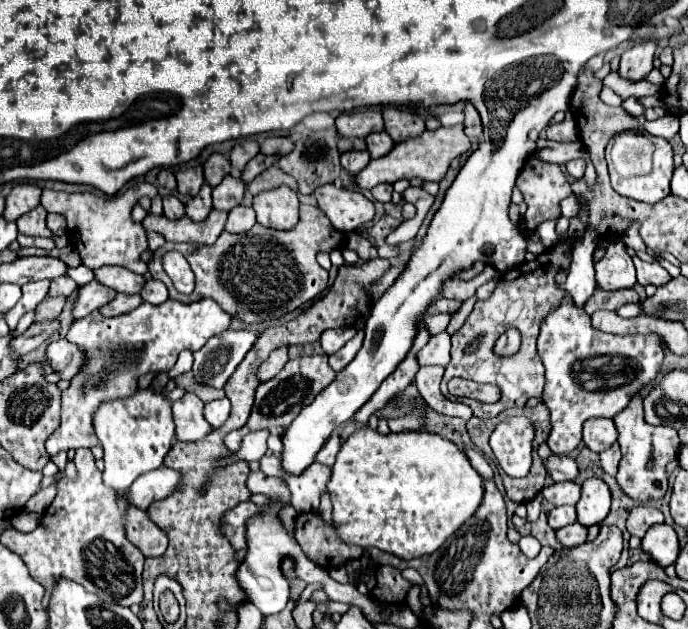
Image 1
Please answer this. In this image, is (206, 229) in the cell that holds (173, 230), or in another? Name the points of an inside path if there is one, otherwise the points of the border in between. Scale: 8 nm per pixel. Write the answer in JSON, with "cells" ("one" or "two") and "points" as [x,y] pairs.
{"cells":"one","points":[[189,228]]}

